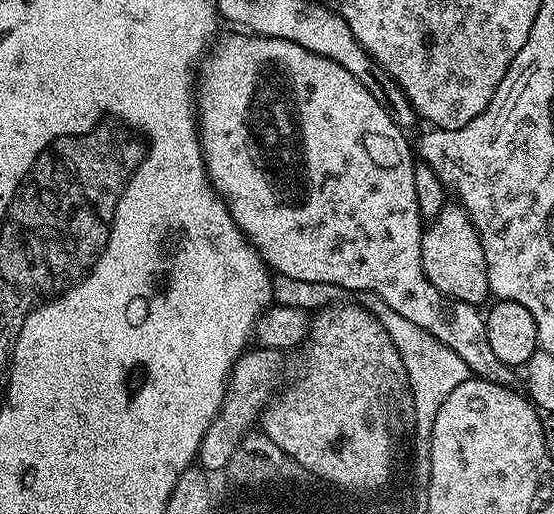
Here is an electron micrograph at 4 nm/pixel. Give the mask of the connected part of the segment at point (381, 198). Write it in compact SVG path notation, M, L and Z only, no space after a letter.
M250 32L235 33L239 34L227 34L223 39L220 37L210 47L211 74L205 75L200 82L199 79L197 82L197 125L199 144L203 147L203 163L207 166L207 176L215 188L215 193L223 199L228 212L239 225L239 231L258 250L264 262L276 275L293 280L333 284L343 292L347 290L373 292L381 296L381 300L385 300L385 304L389 304L393 312L401 312L405 320L413 320L417 328L429 332L437 340L441 340L441 344L453 348L453 352L457 352L457 356L465 360L465 364L471 369L474 377L484 378L502 386L514 387L516 371L506 366L501 360L497 360L497 356L493 356L493 348L489 348L487 319L484 311L478 305L443 297L442 292L425 276L421 260L421 240L425 229L425 219L419 215L417 208L417 192L413 188L413 172L415 171L413 146L412 143L411 146L407 143L407 138L403 135L406 133L393 121L389 112L385 112L385 108L381 108L381 104L373 100L369 88L365 88L365 84L361 84L361 80L357 80L353 72L341 68L341 64L320 54L309 52L301 48L301 44L293 44L284 38L265 38Z

